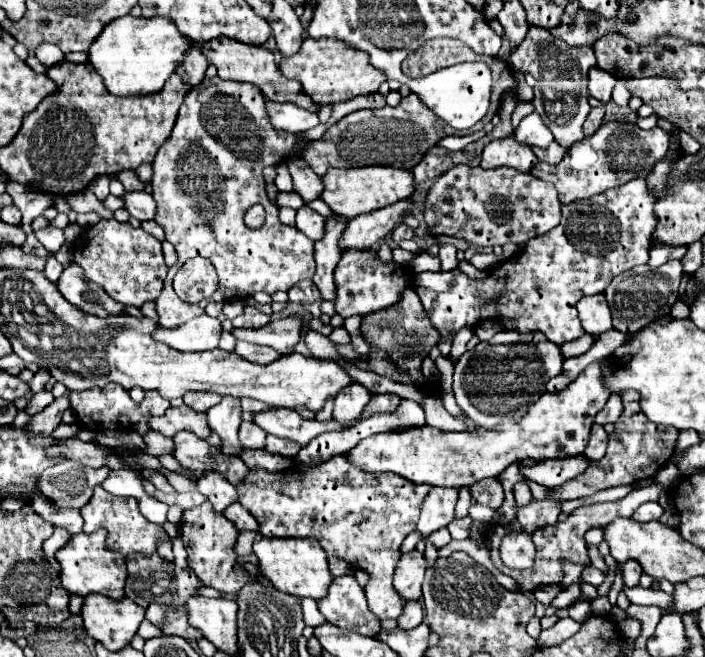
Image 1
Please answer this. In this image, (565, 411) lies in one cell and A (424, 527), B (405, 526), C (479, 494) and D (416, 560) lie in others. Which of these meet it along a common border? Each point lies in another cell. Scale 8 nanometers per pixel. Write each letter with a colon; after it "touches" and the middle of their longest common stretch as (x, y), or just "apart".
A: touches (445, 487)
B: touches (385, 471)
C: touches (484, 479)
D: apart

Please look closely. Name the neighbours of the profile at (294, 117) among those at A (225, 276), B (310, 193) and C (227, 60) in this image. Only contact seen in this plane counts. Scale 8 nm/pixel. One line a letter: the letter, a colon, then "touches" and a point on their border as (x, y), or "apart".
A: touches (273, 125)
B: apart
C: touches (292, 103)

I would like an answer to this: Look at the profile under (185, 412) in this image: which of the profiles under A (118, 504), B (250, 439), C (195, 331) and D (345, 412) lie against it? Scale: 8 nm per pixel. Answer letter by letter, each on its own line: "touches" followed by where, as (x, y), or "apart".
A: apart
B: apart
C: apart
D: apart

